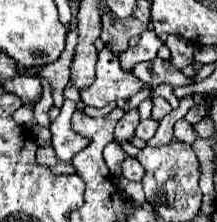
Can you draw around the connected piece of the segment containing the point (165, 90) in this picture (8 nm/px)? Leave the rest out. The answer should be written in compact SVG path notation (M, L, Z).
M169 84L151 86L149 98L165 98L169 104L173 104L173 108L179 106L179 100L177 100L177 96L175 96L175 92L173 92L173 86L169 86Z

